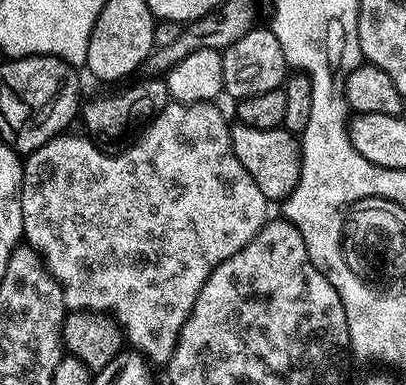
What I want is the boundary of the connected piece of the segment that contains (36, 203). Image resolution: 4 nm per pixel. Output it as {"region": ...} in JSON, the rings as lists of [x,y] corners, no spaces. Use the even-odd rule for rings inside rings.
{"region":[[[171,102],[144,125],[143,131],[136,137],[138,140],[126,152],[117,152],[114,156],[109,152],[100,152],[93,145],[96,143],[84,135],[81,137],[62,134],[51,142],[39,146],[39,150],[28,153],[23,160],[23,178],[21,179],[23,236],[28,247],[41,257],[46,271],[57,280],[58,286],[65,292],[66,309],[75,312],[111,314],[113,320],[123,329],[123,336],[128,347],[140,353],[150,365],[168,365],[169,359],[173,357],[179,334],[183,330],[183,322],[187,322],[195,306],[195,298],[199,298],[199,290],[203,290],[209,273],[215,270],[215,266],[227,262],[231,254],[239,254],[239,250],[243,250],[243,246],[247,246],[247,242],[251,242],[251,238],[259,234],[259,230],[271,216],[269,213],[271,201],[263,194],[263,190],[259,190],[259,186],[255,186],[251,174],[243,170],[243,162],[235,158],[235,150],[231,146],[229,133],[230,121],[225,121],[224,114],[216,108],[217,106],[213,102],[191,105]]]}

